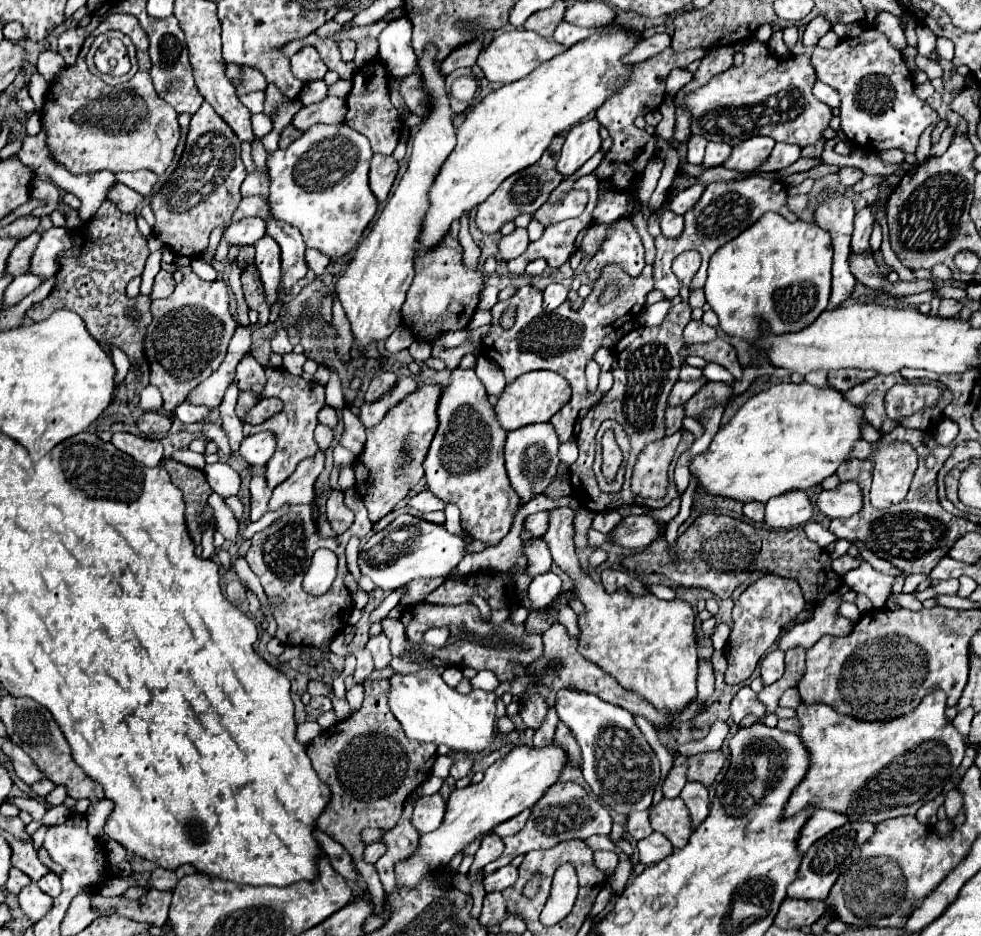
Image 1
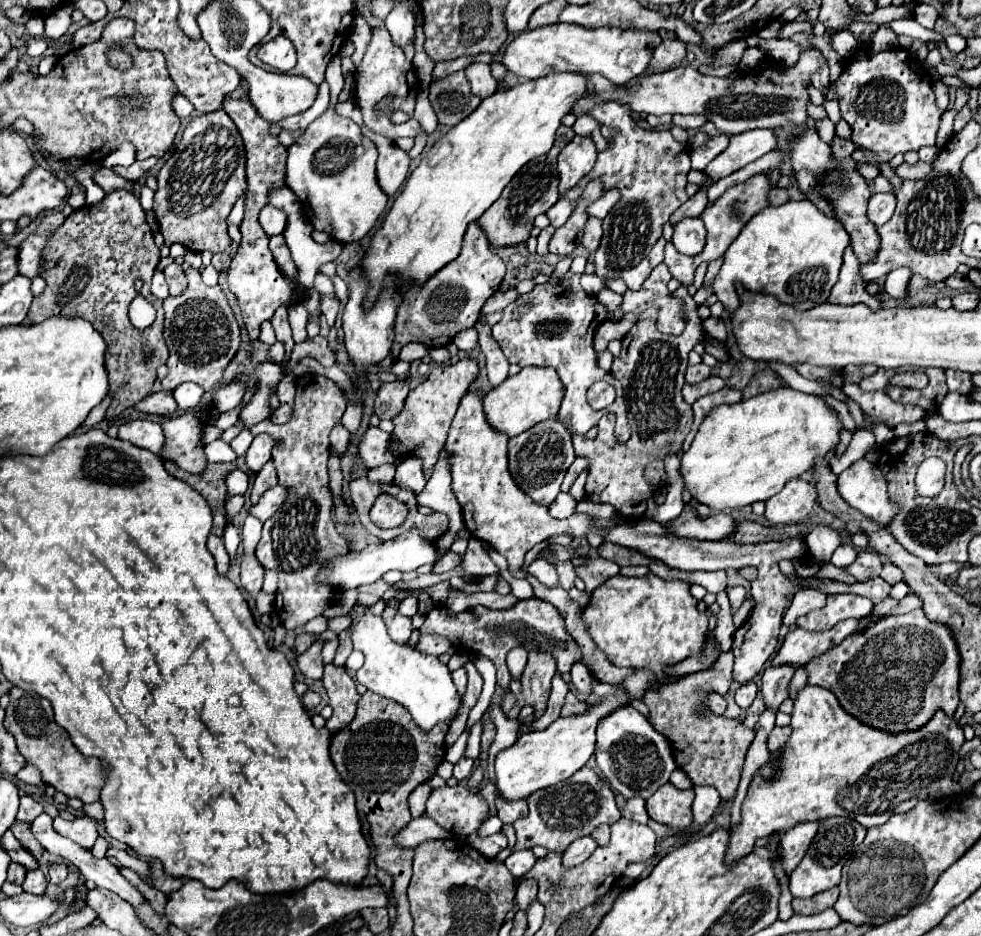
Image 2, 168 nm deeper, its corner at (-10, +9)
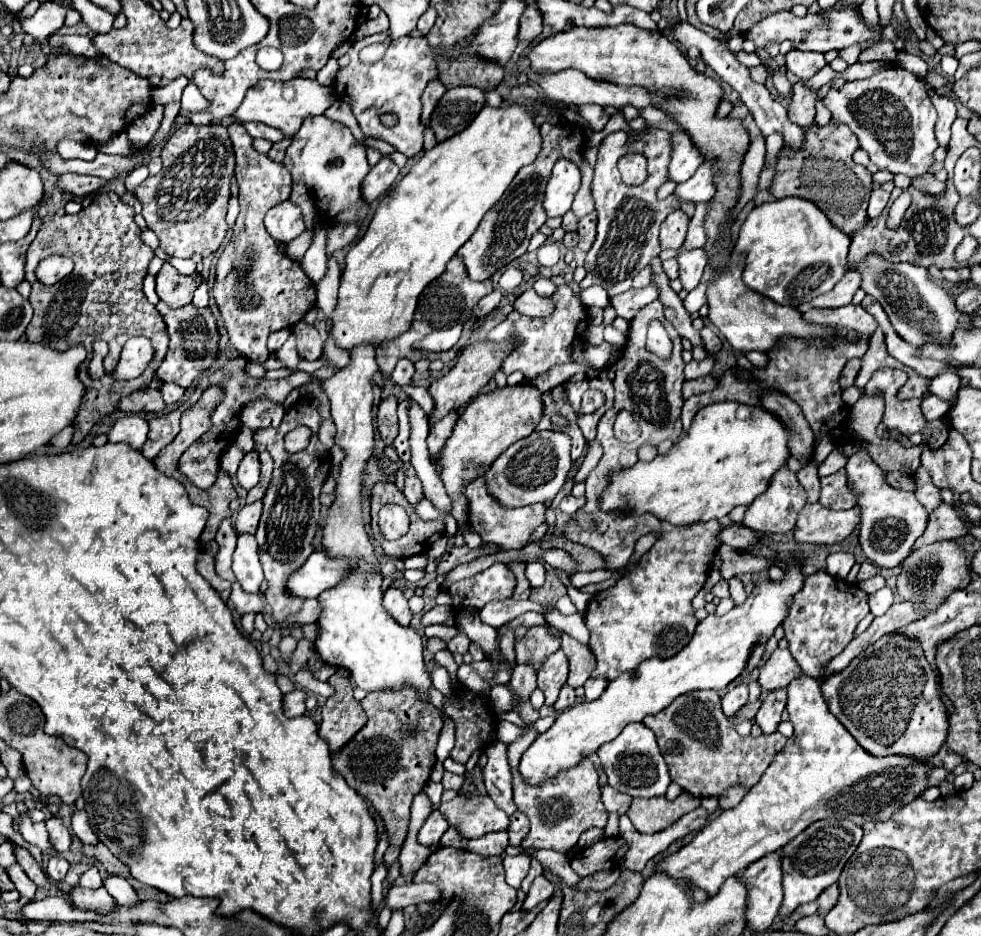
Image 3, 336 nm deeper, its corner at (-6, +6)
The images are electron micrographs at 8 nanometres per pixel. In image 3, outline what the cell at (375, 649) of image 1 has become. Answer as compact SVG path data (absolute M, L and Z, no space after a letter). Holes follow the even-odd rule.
M388 588L384 594L384 608L386 612L402 626L408 626L412 620L412 612L408 608L408 600L398 588Z

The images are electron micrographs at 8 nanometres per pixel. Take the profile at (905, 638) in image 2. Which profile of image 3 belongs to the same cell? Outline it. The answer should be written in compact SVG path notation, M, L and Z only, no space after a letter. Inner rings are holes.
M902 632L884 634L842 672L820 682L830 712L874 756L906 754L918 760L934 756L946 740L948 708L938 692L940 680L924 656L922 644Z

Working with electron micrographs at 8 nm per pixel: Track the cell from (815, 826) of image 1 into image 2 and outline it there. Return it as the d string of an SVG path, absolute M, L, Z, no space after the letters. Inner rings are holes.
M814 821L814 823L800 823L794 829L788 829L786 833L780 835L778 853L780 853L782 869L786 871L786 875L790 875L792 869L796 869L796 865L802 861L816 831L818 831L818 823Z

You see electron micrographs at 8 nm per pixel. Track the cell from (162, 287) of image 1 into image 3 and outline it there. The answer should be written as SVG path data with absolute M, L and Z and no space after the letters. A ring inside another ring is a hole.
M164 262L164 266L156 274L156 294L170 308L180 308L180 306L192 302L192 294L200 282L202 282L200 274L182 276L174 266Z

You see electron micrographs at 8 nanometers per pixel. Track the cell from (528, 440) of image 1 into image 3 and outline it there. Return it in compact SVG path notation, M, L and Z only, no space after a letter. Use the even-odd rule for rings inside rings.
M532 432L530 436L514 442L504 450L488 470L488 488L504 506L526 506L536 502L552 502L562 488L566 474L572 466L570 460L570 436L564 432Z

